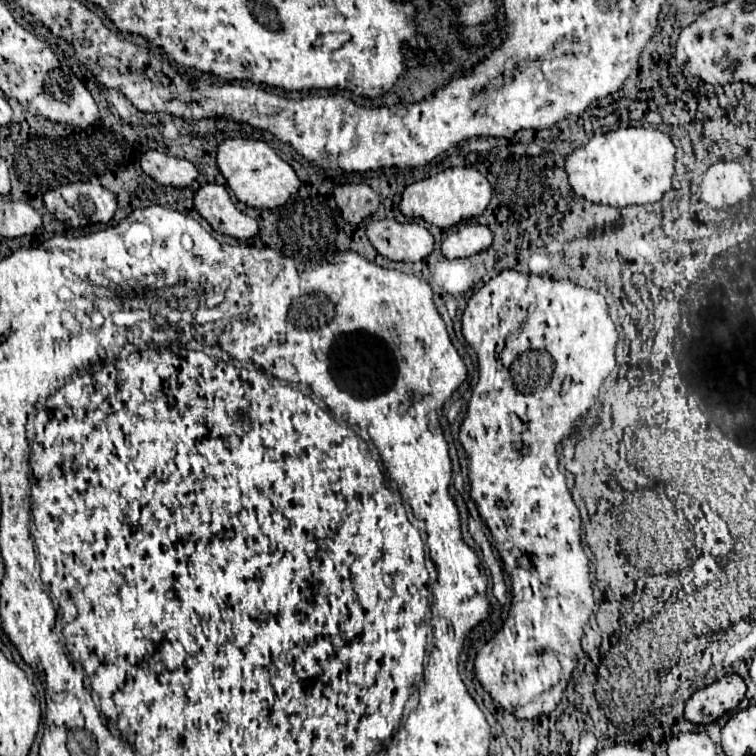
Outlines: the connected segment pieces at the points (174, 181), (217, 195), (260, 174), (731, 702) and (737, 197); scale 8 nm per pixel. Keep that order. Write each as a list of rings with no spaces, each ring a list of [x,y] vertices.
[[[147,150],[141,156],[141,168],[155,182],[163,186],[177,186],[177,188],[191,186],[193,180],[199,176],[197,168],[189,160],[181,160],[157,150]]]
[[[205,184],[195,194],[195,208],[221,234],[237,240],[249,240],[259,232],[257,220],[237,210],[229,192],[219,184]]]
[[[231,138],[225,140],[217,150],[217,166],[225,176],[229,188],[237,196],[239,202],[247,204],[249,208],[277,208],[289,200],[301,186],[295,170],[283,162],[275,150],[263,140],[249,140],[249,138]]]
[[[727,674],[707,688],[697,690],[685,706],[685,718],[693,724],[711,724],[725,712],[735,710],[745,698],[747,686],[739,674]]]
[[[715,162],[701,184],[703,200],[721,210],[747,202],[755,192],[755,184],[739,162]]]

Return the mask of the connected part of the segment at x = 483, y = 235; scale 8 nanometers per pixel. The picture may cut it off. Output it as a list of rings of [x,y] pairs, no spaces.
[[[465,224],[463,228],[459,228],[457,232],[449,234],[443,240],[441,250],[447,258],[467,258],[487,250],[491,242],[493,242],[493,232],[487,226]]]

